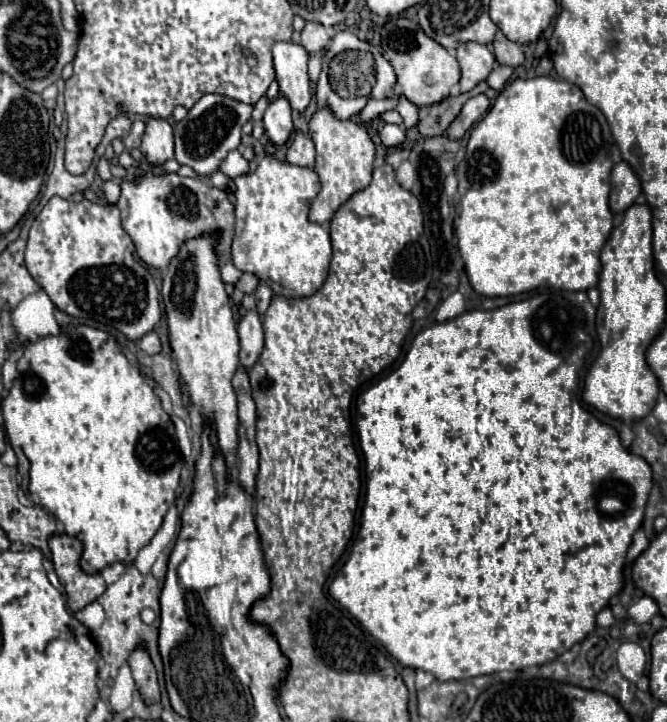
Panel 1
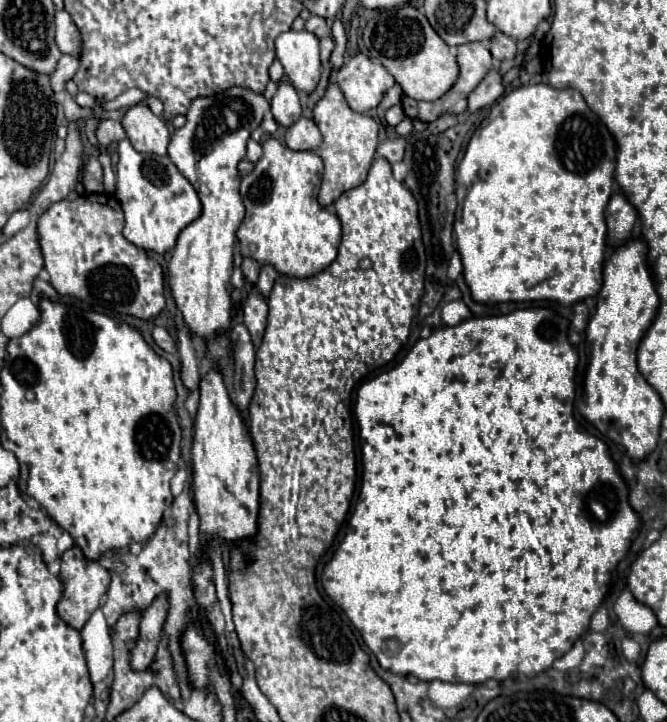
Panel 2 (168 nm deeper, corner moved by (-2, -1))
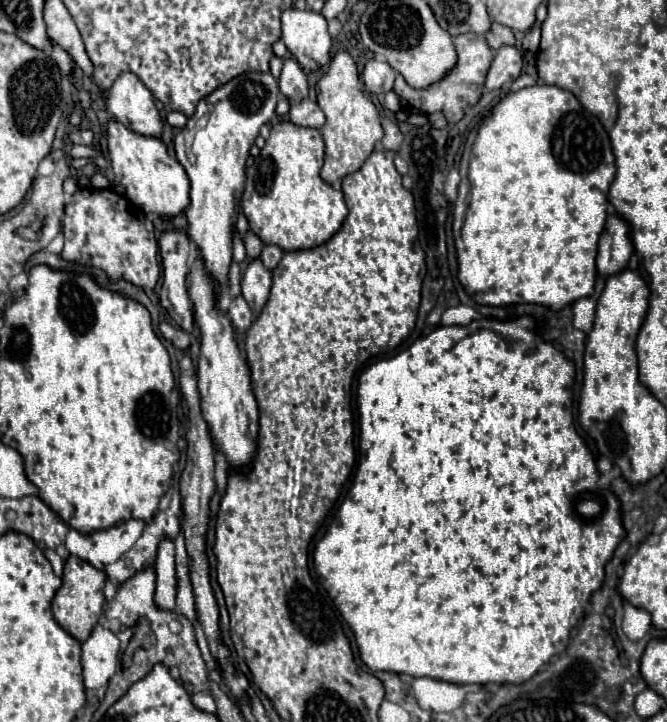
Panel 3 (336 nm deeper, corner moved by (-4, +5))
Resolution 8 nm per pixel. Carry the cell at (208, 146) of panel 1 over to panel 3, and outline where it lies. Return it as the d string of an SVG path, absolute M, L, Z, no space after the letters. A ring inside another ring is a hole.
M270 72L242 74L216 88L210 96L202 98L196 106L196 112L174 138L176 158L190 178L186 234L190 236L196 250L202 252L202 260L206 260L206 272L218 280L218 298L222 294L222 286L228 284L228 268L232 264L232 236L246 182L246 158L260 128L274 116L278 94L278 82Z

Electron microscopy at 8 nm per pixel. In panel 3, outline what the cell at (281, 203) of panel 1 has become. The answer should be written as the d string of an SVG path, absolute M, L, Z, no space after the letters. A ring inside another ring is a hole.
M292 122L272 126L266 146L246 170L248 180L240 202L250 230L264 244L276 244L284 252L306 250L326 244L340 230L348 208L342 192L320 178L322 164L324 140L318 130L302 128Z

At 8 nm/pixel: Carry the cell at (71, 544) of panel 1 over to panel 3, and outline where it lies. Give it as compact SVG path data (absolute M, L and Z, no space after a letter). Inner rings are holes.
M70 556L64 564L64 576L62 576L62 588L56 592L54 600L52 600L52 612L56 622L70 632L76 640L84 642L92 628L98 624L100 614L102 614L102 606L104 606L104 582L106 582L106 572L94 568L92 564L86 564L86 560L78 560L78 556Z

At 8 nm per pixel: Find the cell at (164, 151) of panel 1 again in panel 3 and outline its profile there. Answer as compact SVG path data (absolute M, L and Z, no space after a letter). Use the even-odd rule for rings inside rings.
M132 72L120 74L120 78L108 90L106 108L132 132L162 138L164 122L154 106L154 96Z

